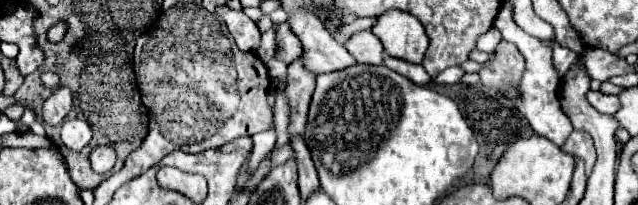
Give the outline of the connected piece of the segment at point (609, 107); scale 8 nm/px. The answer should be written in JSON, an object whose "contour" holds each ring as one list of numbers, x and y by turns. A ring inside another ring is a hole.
{"contour":[[588,91,586,99,600,113,608,113,608,115,614,115,620,107,620,101,618,101,616,95,606,95,606,93,600,93,600,91]]}

